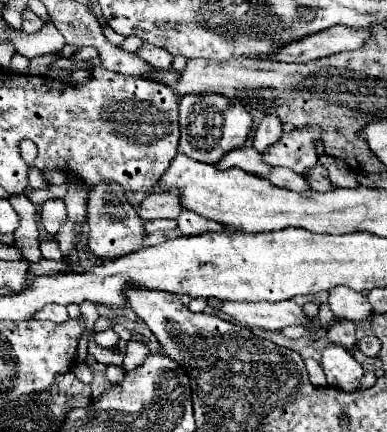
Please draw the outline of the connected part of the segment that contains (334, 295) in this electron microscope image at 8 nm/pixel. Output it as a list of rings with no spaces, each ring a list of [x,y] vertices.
[[[335,286],[335,290],[329,290],[327,304],[331,312],[343,320],[365,320],[371,314],[367,298],[347,286]]]

